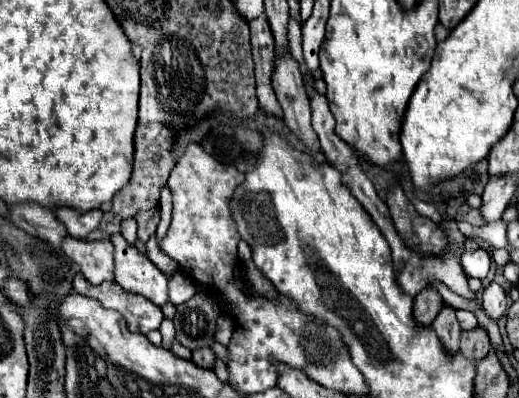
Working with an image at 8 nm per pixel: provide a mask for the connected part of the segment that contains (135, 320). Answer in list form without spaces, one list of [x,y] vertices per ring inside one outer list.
[[[80,273],[72,281],[74,293],[80,293],[84,297],[98,299],[106,309],[118,311],[126,327],[132,333],[148,333],[152,329],[160,329],[160,323],[164,319],[162,309],[156,307],[152,301],[144,299],[142,295],[124,291],[118,283],[100,283],[100,285],[90,285]]]

